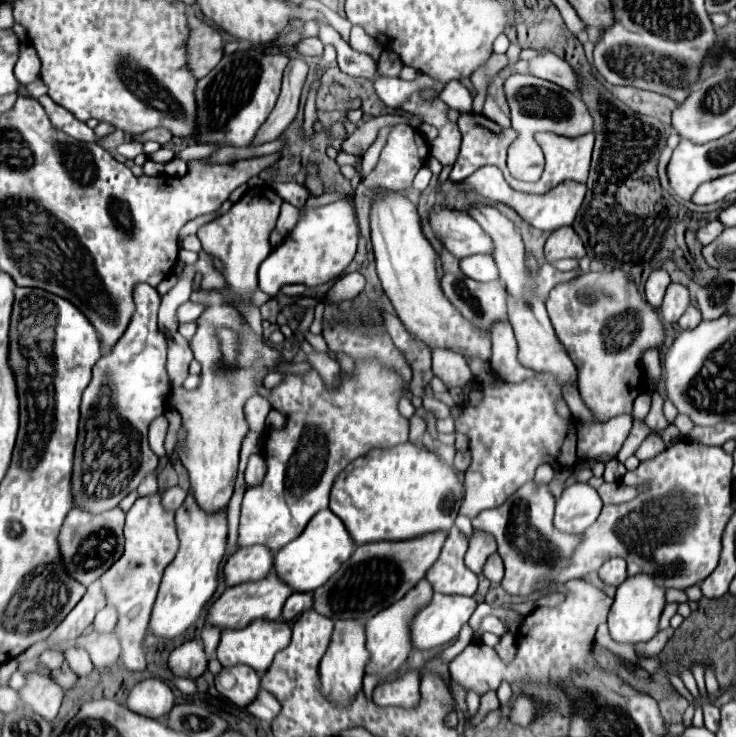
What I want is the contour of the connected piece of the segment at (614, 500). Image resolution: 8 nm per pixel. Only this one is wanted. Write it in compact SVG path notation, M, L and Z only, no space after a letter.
M614 481L612 483L604 482L597 491L604 505L618 505L618 503L634 499L642 489L628 487L622 481Z

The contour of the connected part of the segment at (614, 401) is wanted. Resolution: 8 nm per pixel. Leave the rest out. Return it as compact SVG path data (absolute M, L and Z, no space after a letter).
M590 271L590 273L582 273L576 279L568 281L568 283L560 283L558 287L554 287L548 297L546 297L546 309L550 315L550 321L556 329L556 335L560 339L560 343L564 345L566 353L570 355L572 363L578 369L578 389L580 389L580 397L586 403L586 407L592 411L592 415L598 421L608 421L616 415L622 413L632 413L632 403L634 399L646 391L646 383L644 383L644 375L640 381L640 353L652 349L652 347L660 347L666 339L664 333L664 325L660 321L660 315L656 309L652 309L650 303L646 303L646 299L640 295L638 287L620 271Z

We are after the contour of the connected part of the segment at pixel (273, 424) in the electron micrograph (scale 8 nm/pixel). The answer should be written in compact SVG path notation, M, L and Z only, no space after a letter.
M272 409L270 413L268 413L268 417L266 417L266 429L282 429L286 423L284 423L284 415L280 413L280 411L276 411L276 409Z

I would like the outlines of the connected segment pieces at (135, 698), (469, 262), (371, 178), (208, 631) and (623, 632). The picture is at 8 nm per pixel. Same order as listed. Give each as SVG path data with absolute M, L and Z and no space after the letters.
M150 677L132 687L126 699L126 707L138 715L160 719L166 717L174 707L174 695L164 681Z
M468 255L460 259L460 269L466 277L474 279L474 281L496 281L498 279L498 271L496 271L496 263L490 255Z
M396 125L388 135L388 141L386 141L386 147L382 149L382 153L380 153L378 165L374 167L374 171L370 175L366 175L362 179L362 183L368 189L376 189L376 187L390 189L390 191L406 191L406 189L410 189L412 181L414 181L414 175L426 163L426 157L428 157L426 155L428 153L426 143L416 143L414 139L416 139L416 129L414 127Z
M208 625L202 629L202 641L204 641L204 651L206 657L212 659L216 655L216 647L218 647L218 639L220 639L220 629Z
M632 575L632 577L628 577L616 589L614 605L612 605L610 615L608 615L608 627L610 627L612 639L618 641L618 643L632 643L632 645L642 643L642 641L650 641L660 631L658 621L660 621L664 603L666 603L666 589L656 585L652 575Z

